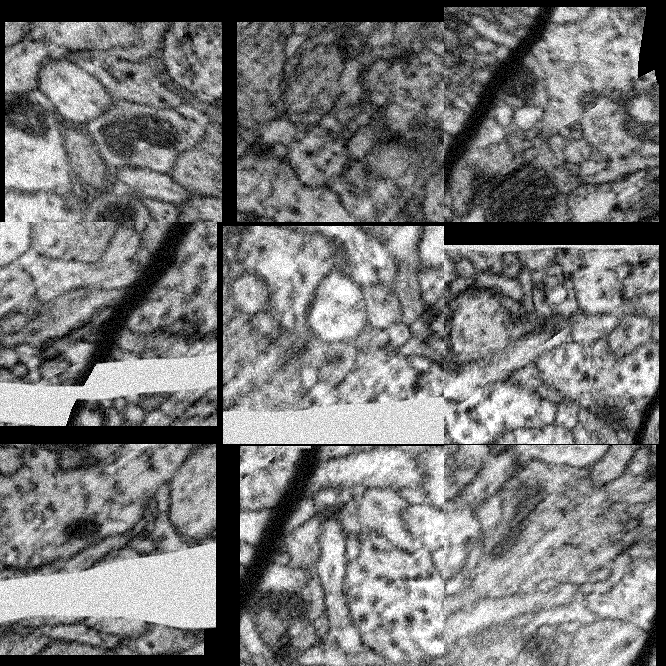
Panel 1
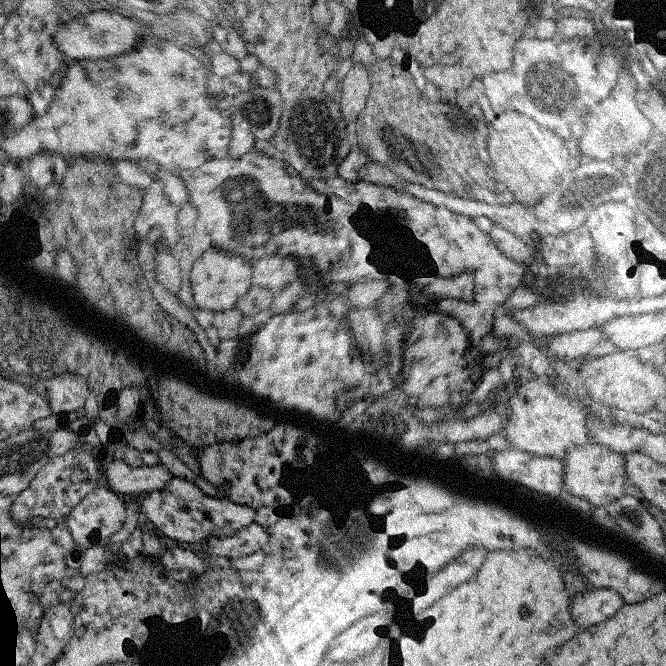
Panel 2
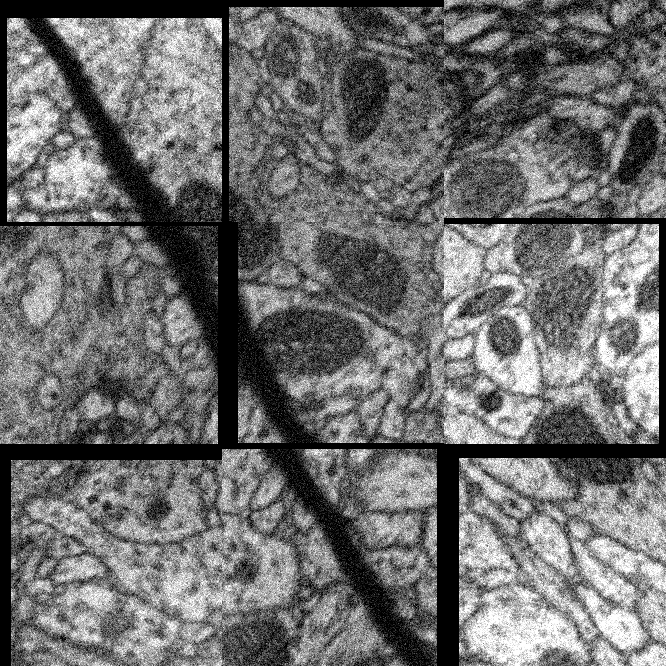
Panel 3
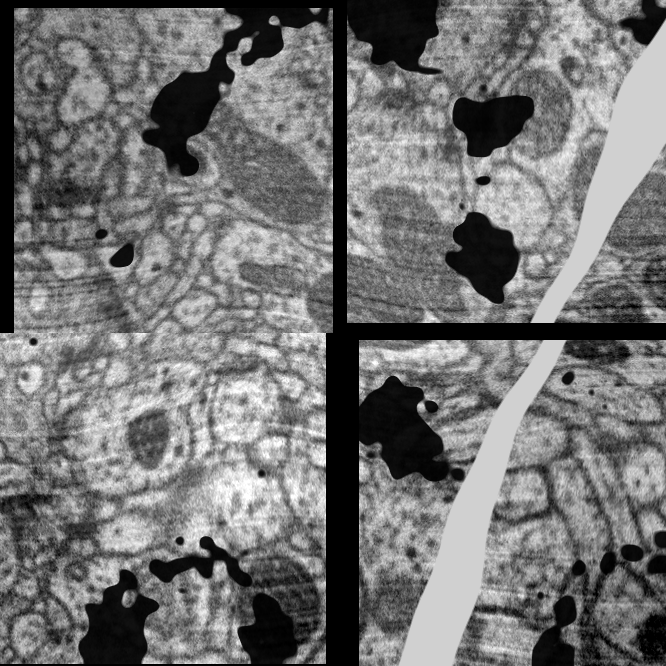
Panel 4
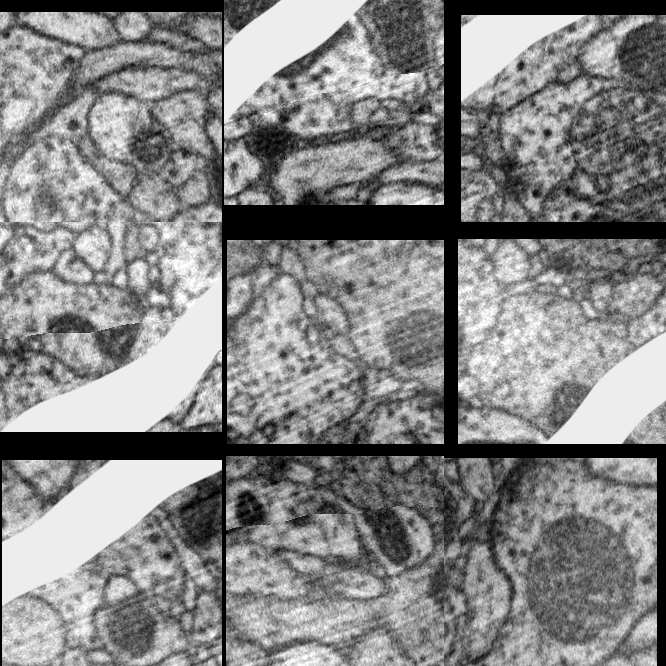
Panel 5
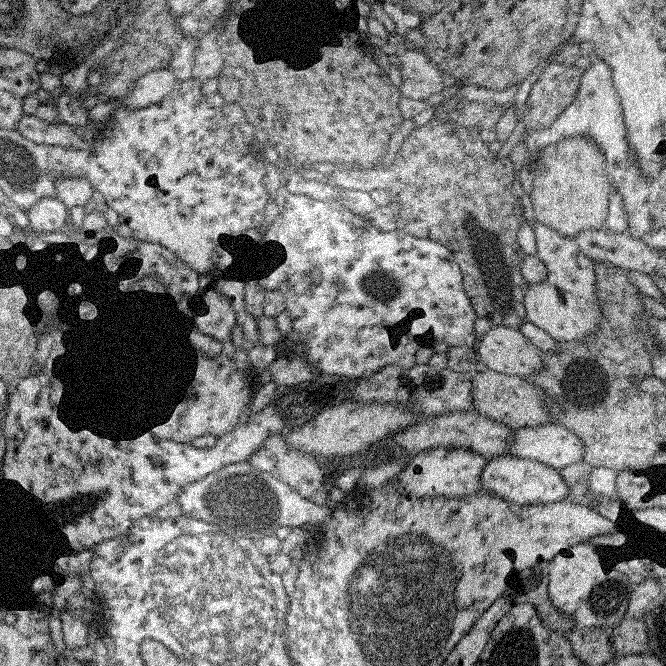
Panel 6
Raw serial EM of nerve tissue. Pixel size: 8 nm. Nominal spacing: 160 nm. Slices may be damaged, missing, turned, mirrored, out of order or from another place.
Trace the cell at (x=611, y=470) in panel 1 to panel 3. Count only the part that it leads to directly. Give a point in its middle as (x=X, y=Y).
(x=459, y=27)

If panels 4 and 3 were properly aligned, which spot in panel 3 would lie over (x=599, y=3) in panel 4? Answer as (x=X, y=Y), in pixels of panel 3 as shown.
(x=588, y=82)

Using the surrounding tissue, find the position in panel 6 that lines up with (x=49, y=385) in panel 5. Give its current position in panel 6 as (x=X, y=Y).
(x=122, y=454)

